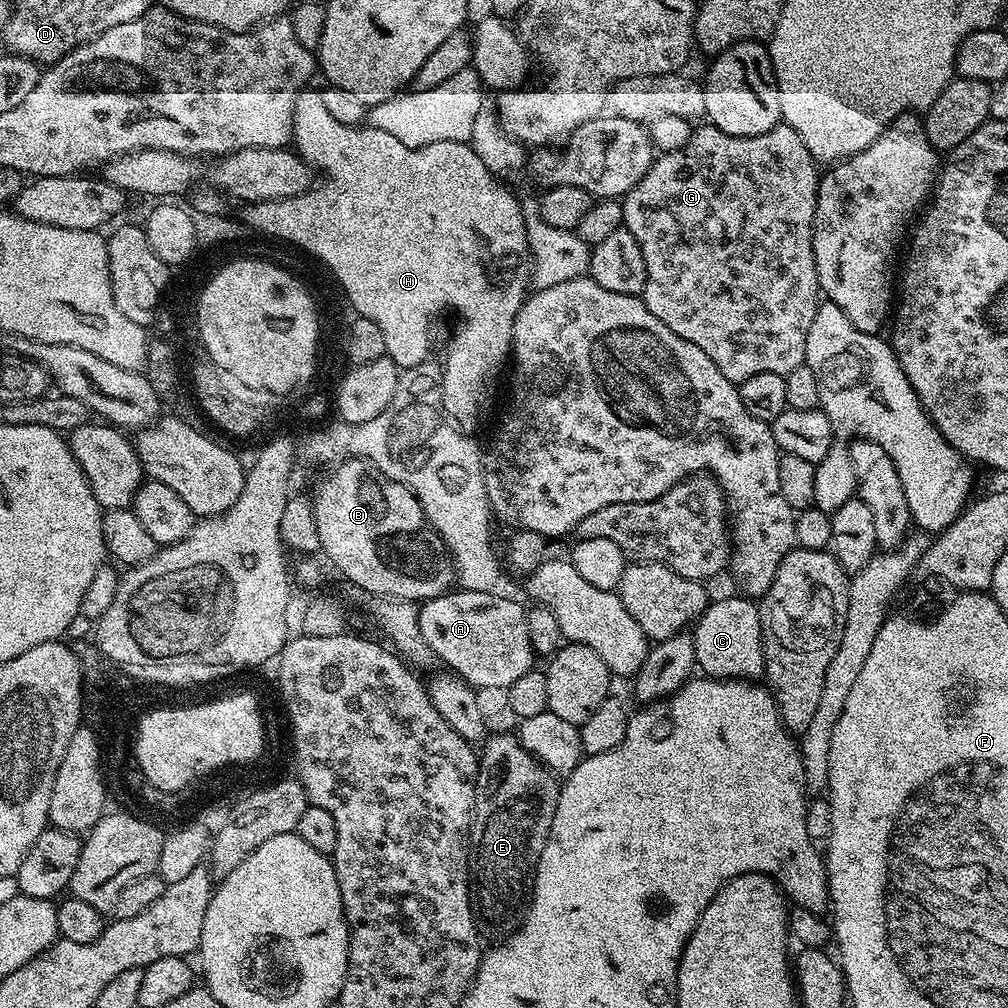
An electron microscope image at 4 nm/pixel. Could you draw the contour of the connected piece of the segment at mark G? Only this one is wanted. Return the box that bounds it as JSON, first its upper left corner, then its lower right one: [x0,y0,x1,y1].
[622,122,822,385]

